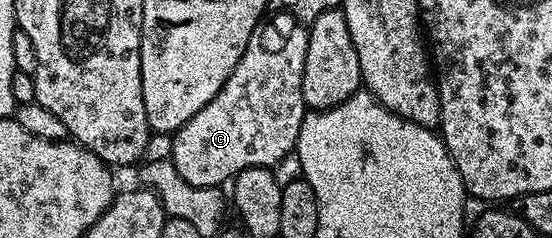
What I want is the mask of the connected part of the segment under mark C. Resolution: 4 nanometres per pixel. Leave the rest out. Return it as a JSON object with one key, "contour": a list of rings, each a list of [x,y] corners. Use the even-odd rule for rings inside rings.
{"contour":[[[290,24],[290,27],[282,34],[282,46],[247,46],[244,56],[232,68],[228,80],[184,124],[179,130],[174,131],[168,158],[173,162],[180,176],[188,184],[196,186],[221,187],[229,183],[244,168],[253,166],[275,167],[285,154],[295,153],[300,136],[300,124],[306,119],[308,107],[304,100],[302,81],[304,80],[304,60],[308,52],[308,30],[302,24]]]}

